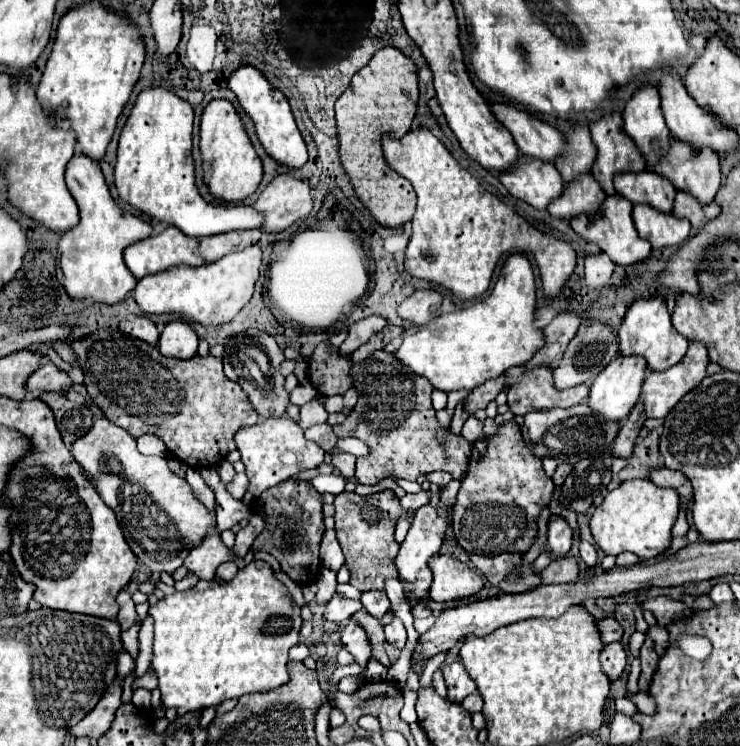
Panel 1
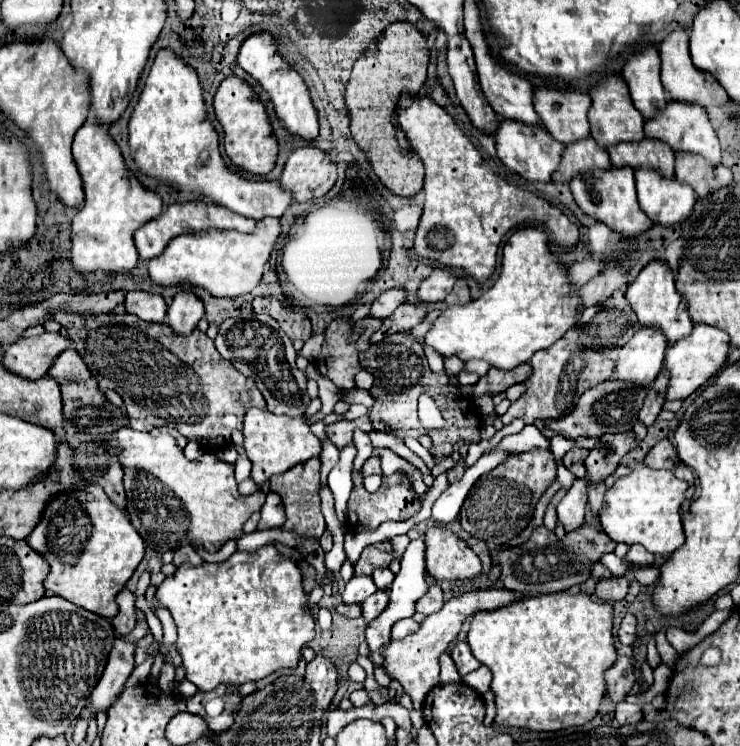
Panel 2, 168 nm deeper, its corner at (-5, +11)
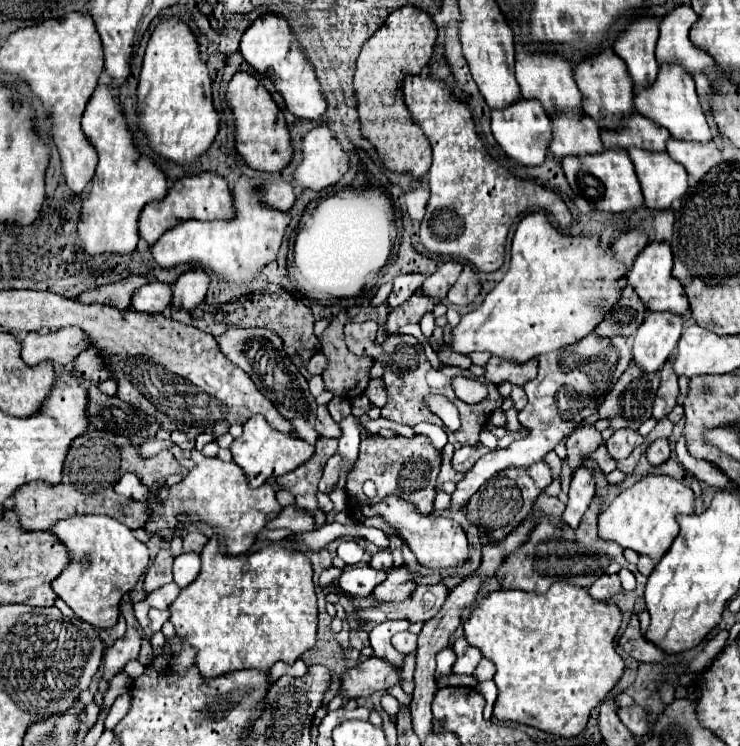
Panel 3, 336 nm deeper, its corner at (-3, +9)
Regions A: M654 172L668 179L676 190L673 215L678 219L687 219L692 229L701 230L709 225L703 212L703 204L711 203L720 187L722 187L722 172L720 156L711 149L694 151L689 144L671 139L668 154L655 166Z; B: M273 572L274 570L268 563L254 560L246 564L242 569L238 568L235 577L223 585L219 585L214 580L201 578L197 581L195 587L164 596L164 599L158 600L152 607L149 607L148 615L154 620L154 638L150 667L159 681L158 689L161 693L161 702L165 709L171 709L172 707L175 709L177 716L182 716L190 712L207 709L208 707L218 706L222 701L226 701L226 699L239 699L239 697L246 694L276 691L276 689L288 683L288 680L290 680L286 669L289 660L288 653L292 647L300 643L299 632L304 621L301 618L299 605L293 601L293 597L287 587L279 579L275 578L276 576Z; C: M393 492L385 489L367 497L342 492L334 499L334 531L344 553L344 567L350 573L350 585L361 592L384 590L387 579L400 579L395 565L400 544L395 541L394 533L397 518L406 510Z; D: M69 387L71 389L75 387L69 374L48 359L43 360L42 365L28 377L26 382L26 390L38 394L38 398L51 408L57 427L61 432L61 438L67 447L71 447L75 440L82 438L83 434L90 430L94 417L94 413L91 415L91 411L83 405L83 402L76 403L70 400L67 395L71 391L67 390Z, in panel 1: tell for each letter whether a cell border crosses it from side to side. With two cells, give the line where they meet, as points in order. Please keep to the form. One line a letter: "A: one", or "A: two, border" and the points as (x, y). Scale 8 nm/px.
A: two, border (676, 192), (678, 190), (685, 191), (702, 204)
B: one
C: one
D: two, border (38, 394), (41, 391), (55, 391), (66, 394)

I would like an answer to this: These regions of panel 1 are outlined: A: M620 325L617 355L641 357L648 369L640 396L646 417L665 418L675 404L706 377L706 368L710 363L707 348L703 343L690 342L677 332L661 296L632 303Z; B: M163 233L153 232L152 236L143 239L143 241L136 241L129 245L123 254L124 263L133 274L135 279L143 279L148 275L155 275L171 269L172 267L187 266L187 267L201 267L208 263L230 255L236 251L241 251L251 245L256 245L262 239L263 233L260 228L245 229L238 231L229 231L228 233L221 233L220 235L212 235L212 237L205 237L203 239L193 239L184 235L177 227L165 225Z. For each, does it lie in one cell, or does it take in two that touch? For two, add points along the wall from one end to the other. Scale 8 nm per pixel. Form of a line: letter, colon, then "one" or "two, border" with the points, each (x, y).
A: two, border (689, 341), (686, 353), (672, 366), (659, 372), (648, 372)
B: one

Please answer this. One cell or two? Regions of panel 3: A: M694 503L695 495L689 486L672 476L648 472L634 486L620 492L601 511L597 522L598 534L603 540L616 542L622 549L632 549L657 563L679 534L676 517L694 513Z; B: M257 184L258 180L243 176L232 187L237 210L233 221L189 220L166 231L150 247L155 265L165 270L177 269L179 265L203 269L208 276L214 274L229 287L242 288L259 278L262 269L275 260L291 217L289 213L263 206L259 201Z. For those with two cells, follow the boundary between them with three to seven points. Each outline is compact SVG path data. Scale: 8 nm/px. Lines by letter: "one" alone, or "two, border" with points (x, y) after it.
A: one
B: one

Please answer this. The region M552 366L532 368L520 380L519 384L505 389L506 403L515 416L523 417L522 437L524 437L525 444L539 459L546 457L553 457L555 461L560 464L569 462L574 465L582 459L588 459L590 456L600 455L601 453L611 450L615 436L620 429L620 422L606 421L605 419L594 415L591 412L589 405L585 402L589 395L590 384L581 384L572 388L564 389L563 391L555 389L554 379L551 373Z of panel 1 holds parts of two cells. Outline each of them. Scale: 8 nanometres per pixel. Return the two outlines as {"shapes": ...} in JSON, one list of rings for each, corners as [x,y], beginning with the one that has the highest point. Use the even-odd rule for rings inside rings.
{"shapes":[[[[552,366],[548,367],[536,367],[532,368],[530,372],[527,372],[520,380],[519,384],[513,385],[513,387],[505,389],[506,403],[515,416],[523,416],[529,413],[531,410],[545,410],[554,408],[569,408],[579,403],[584,402],[589,395],[590,384],[581,384],[572,388],[564,389],[563,391],[555,389],[554,379],[552,379],[551,373]]],[[[585,401],[569,408],[531,410],[522,417],[522,437],[532,455],[541,460],[553,457],[558,464],[569,462],[574,465],[582,459],[611,450],[620,429],[620,422],[606,421],[594,415]]]]}

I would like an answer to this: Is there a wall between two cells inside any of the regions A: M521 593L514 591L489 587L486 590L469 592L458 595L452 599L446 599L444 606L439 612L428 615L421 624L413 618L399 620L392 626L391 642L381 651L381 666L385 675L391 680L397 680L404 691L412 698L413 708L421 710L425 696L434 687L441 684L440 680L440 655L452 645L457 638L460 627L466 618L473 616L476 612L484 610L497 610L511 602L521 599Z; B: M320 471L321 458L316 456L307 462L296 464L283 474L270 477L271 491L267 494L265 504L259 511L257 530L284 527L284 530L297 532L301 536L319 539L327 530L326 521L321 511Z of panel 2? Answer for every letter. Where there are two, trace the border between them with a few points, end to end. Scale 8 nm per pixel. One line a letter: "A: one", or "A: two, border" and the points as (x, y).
A: two, border (421, 624), (415, 631), (402, 639), (391, 640)
B: two, border (271, 491), (274, 491), (282, 502), (286, 518), (284, 526)

